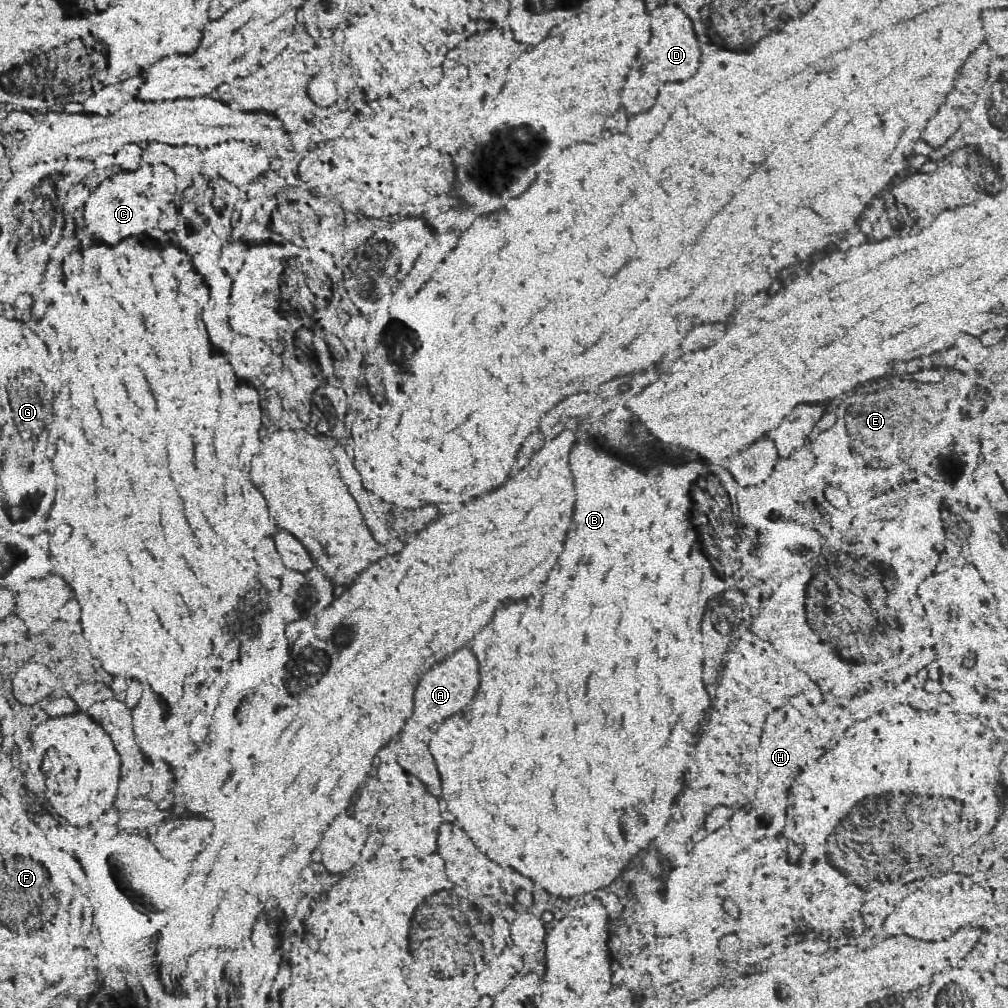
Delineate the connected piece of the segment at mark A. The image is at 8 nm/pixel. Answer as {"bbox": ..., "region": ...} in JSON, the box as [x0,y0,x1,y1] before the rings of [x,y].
{"bbox":[381,651,477,803],"region":[[[459,651],[451,659],[439,663],[433,671],[429,671],[427,675],[419,679],[417,697],[415,697],[415,713],[405,723],[401,735],[393,739],[389,747],[383,751],[381,761],[397,763],[405,771],[405,775],[409,775],[413,781],[419,781],[441,803],[447,801],[447,793],[443,789],[435,759],[429,751],[429,733],[435,731],[445,719],[463,713],[475,693],[477,693],[477,661],[469,651]]]}

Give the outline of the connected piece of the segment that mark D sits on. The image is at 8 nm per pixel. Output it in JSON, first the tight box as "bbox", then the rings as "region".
{"bbox":[619,5,701,115],"region":[[[661,5],[657,11],[651,13],[651,31],[653,41],[647,51],[643,51],[633,69],[629,71],[621,91],[619,91],[619,111],[623,115],[639,115],[645,113],[653,101],[657,99],[659,87],[663,83],[681,83],[695,75],[701,59],[699,43],[695,41],[695,33],[689,25],[689,21],[683,17],[681,9],[675,5]]]}

